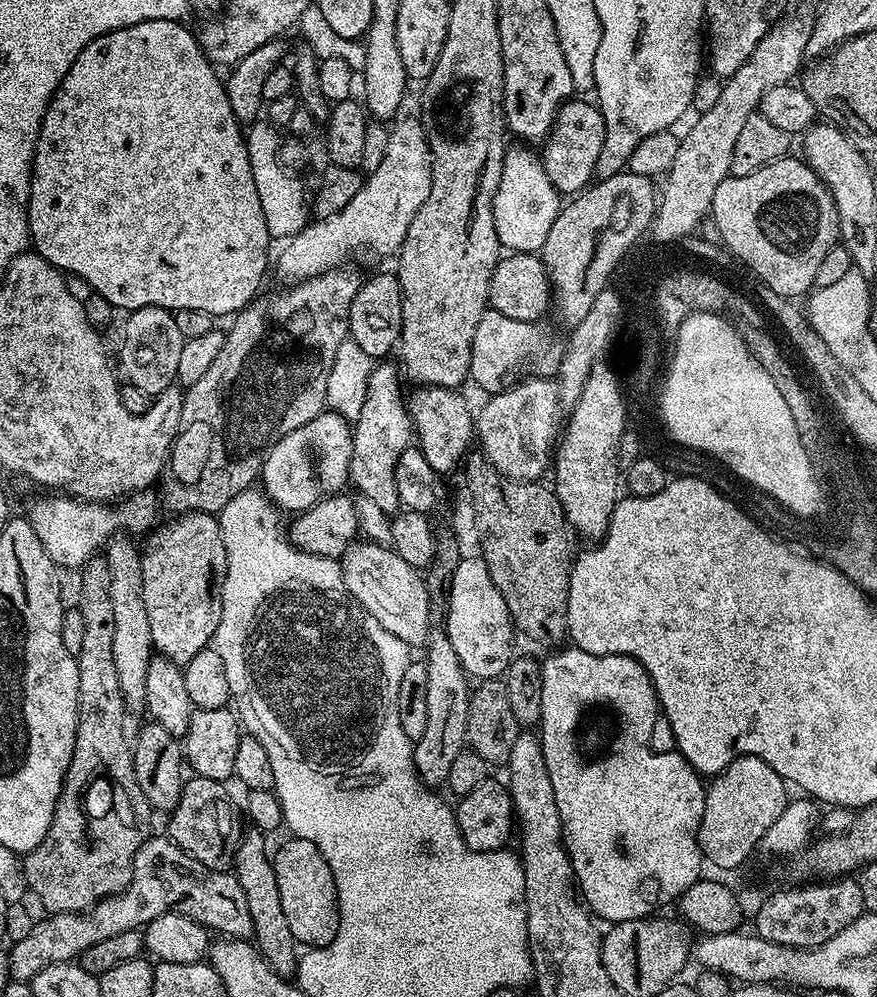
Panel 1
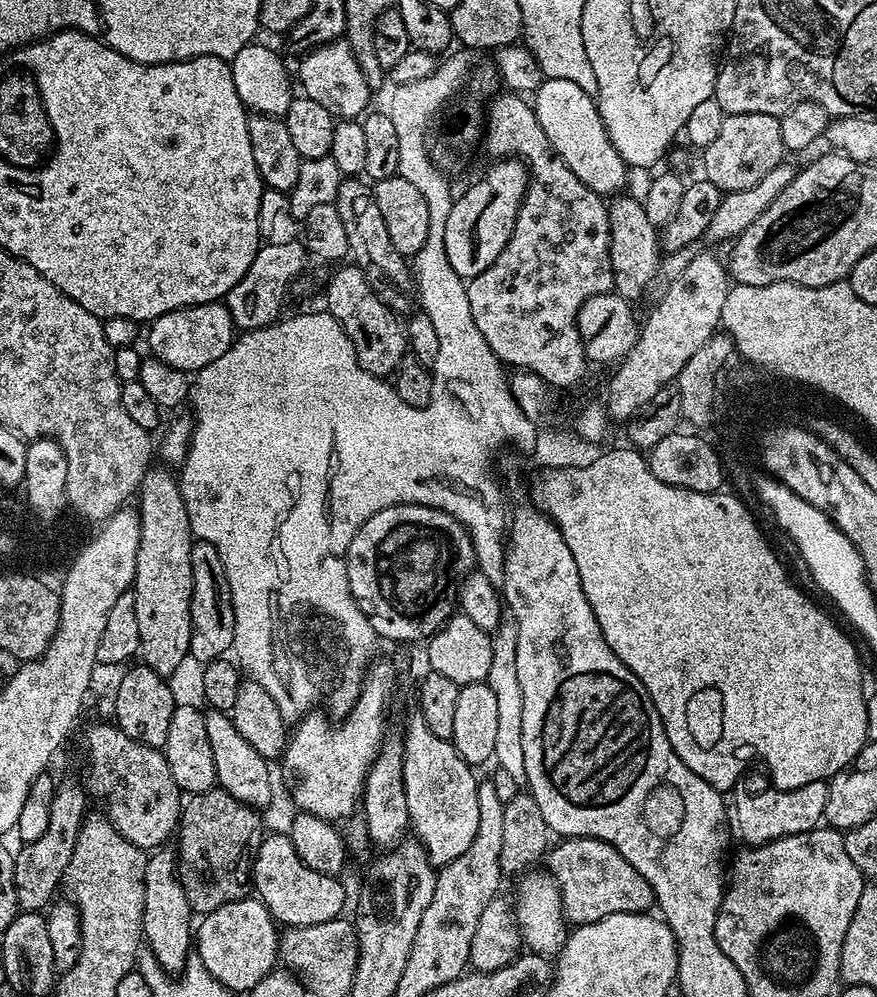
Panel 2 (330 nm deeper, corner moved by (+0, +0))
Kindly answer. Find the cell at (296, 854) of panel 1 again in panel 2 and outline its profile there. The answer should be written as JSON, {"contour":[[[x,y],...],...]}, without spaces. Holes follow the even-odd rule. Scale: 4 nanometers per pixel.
{"contour":[[[286,834],[265,835],[256,851],[256,859],[252,861],[251,883],[255,895],[268,907],[268,913],[280,926],[314,926],[318,922],[337,919],[344,908],[344,888],[340,882],[337,877],[310,870],[310,866],[306,866],[302,858],[298,858]]]}

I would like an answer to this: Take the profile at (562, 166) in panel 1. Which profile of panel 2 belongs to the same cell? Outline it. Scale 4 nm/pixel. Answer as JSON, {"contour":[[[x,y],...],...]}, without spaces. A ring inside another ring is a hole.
{"contour":[[[620,194],[608,204],[610,218],[610,266],[612,287],[616,295],[629,302],[636,299],[657,279],[662,259],[662,240],[657,225],[646,218],[646,210],[639,199]]]}

